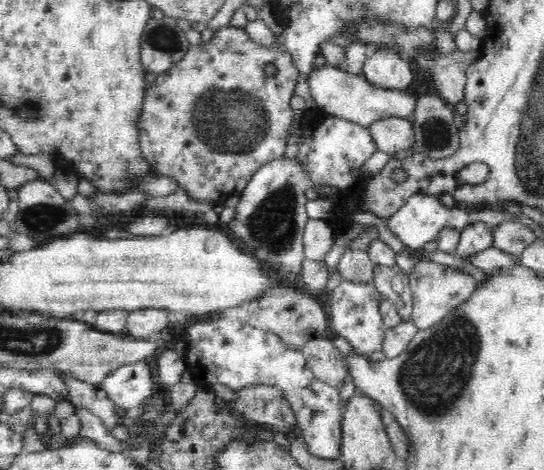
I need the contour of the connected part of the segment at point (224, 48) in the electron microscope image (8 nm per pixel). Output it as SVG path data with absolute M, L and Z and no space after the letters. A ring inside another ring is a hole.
M229 25L221 28L213 35L208 44L189 45L186 56L179 63L173 64L169 71L159 73L150 78L146 89L146 99L143 101L141 123L138 125L139 147L142 149L143 156L146 157L146 160L152 165L156 173L172 177L176 184L179 185L179 188L187 190L188 195L196 201L219 205L229 199L230 196L240 195L243 189L247 187L252 175L263 164L269 164L270 161L277 160L285 153L287 137L289 137L287 131L293 127L293 119L295 119L289 101L293 97L293 89L295 89L299 74L293 64L291 54L285 49L269 50L262 45L257 45L243 28ZM269 63L271 63L271 67L275 67L275 74L271 75L270 78L265 75L265 65L269 65Z

